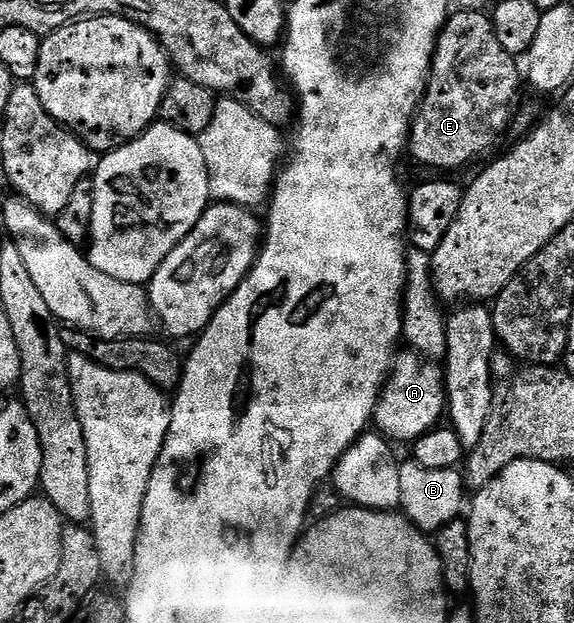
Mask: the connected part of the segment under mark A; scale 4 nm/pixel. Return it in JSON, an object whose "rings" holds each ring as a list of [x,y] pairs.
{"rings":[[[398,353],[393,369],[389,371],[389,377],[385,380],[385,386],[381,389],[381,396],[377,400],[376,429],[393,440],[420,438],[426,431],[438,425],[440,418],[437,417],[440,414],[442,417],[447,410],[445,375],[442,367],[440,365],[437,367],[433,363],[436,361],[426,360],[420,353],[412,353]]]}

